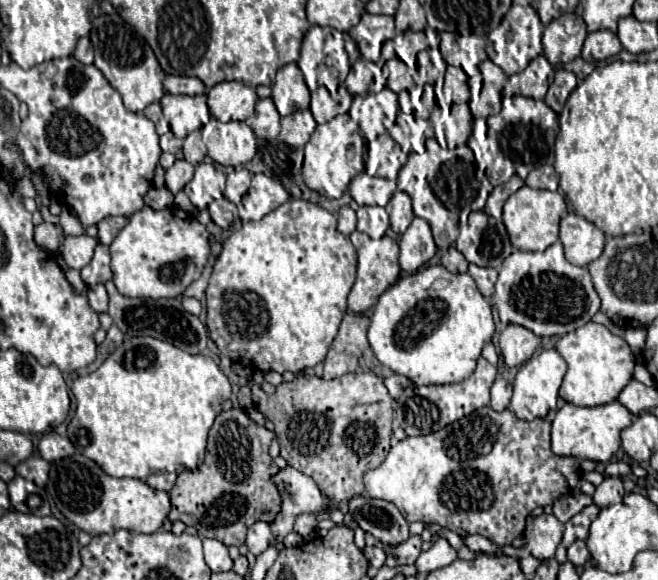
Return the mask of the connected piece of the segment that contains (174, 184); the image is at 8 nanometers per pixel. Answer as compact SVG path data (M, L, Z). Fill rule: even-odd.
M176 160L174 166L166 170L166 188L172 194L178 194L190 182L190 178L194 176L194 170L196 170L196 166L192 166L190 162Z

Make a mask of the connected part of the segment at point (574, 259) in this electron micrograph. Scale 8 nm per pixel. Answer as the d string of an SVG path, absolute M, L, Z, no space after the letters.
M566 214L560 222L560 242L564 244L568 262L576 266L588 266L602 254L606 234L586 218L578 214Z

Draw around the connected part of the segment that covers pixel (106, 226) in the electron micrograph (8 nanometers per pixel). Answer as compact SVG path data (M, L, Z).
M120 216L120 218L104 218L104 222L98 224L98 236L100 236L100 242L110 246L112 240L118 236L118 232L128 224L128 218Z

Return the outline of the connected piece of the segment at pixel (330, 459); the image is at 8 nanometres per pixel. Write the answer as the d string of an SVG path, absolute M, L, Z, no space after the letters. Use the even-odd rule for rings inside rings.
M356 372L346 374L342 378L324 380L314 374L298 374L292 382L284 382L276 388L272 396L264 394L260 386L252 386L252 400L254 406L274 424L276 440L280 444L280 456L302 474L310 476L320 492L334 502L350 500L354 496L364 494L364 472L368 468L380 466L390 450L390 436L392 436L392 398L382 382L380 376L374 372Z

